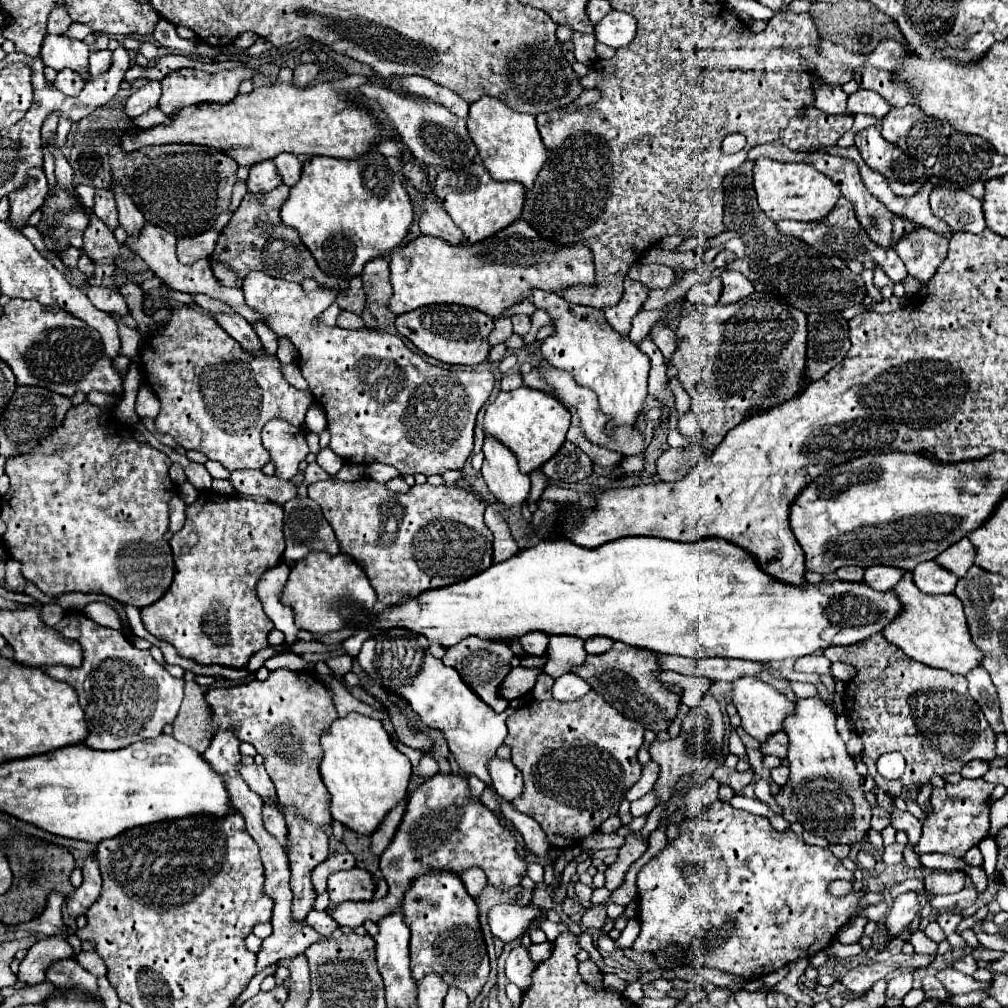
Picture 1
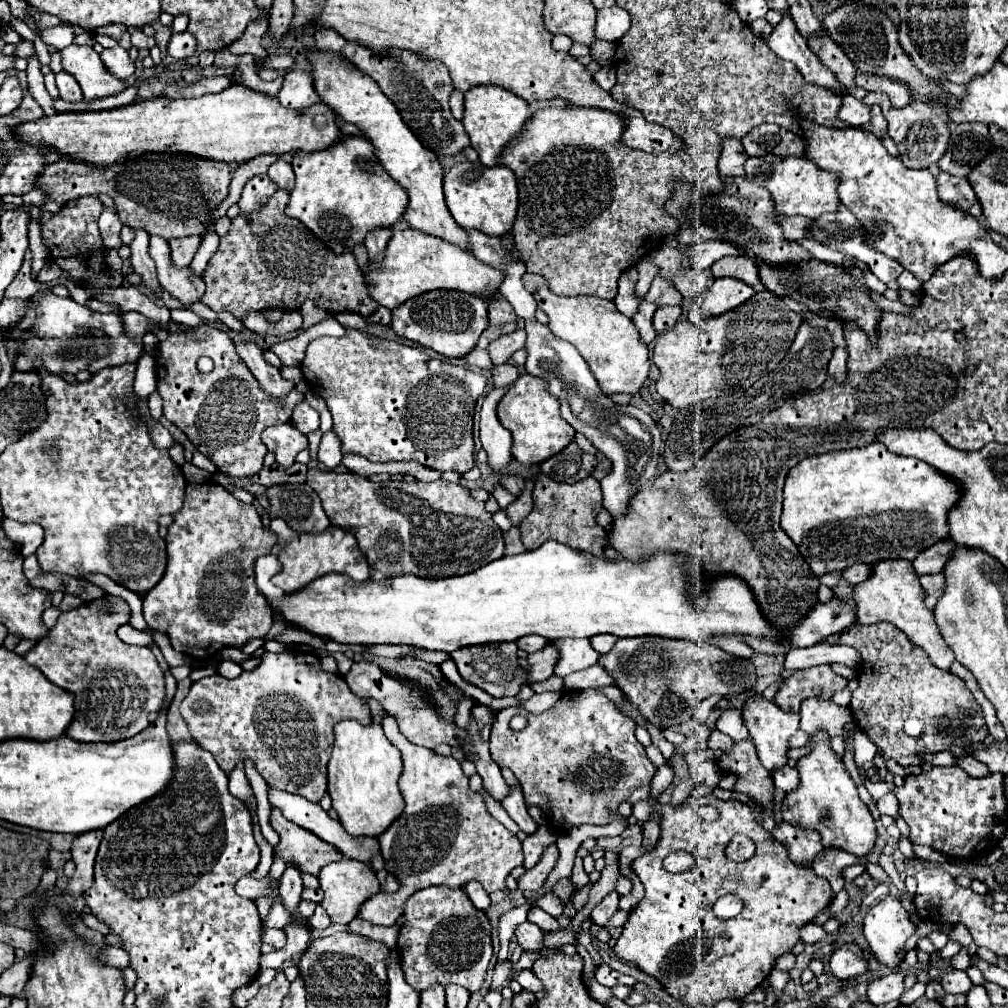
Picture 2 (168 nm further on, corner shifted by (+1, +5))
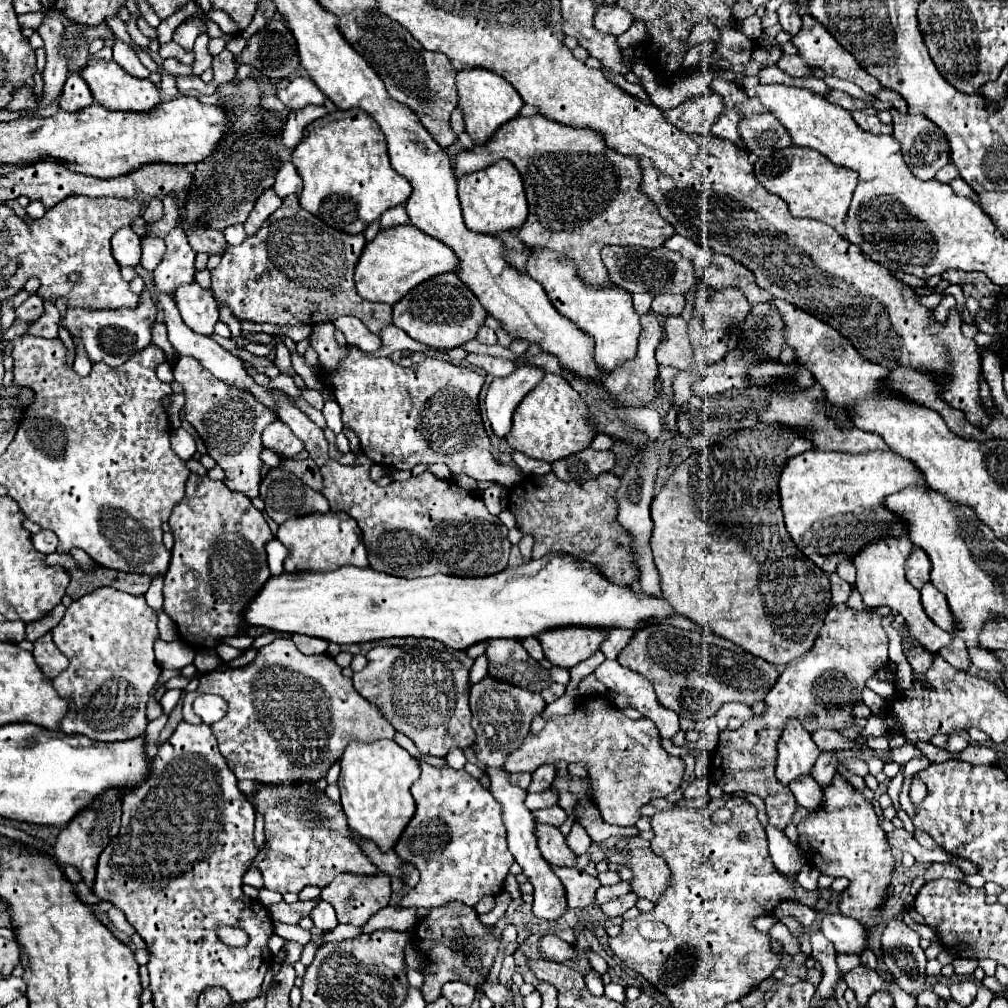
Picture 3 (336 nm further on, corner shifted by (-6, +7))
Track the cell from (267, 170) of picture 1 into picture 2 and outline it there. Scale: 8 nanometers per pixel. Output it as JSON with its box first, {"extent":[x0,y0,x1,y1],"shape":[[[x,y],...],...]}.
{"extent":[239,175,275,215],"shape":[[[255,175],[253,179],[249,179],[243,187],[243,195],[239,199],[239,209],[241,213],[249,215],[259,211],[263,205],[267,205],[269,197],[275,193],[275,183],[267,177],[267,175]]]}

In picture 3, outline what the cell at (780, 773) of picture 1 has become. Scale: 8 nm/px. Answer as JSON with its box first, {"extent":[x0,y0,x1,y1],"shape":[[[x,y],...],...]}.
{"extent":[788,777,822,811],"shape":[[[800,777],[796,781],[790,781],[788,787],[802,807],[806,807],[808,811],[816,811],[816,807],[822,801],[822,791],[812,777]]]}

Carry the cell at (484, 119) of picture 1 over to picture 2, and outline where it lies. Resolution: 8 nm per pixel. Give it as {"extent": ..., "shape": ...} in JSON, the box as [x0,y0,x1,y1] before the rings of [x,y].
{"extent":[463,85,531,167],"shape":[[[479,85],[463,93],[465,97],[465,115],[463,115],[463,127],[471,139],[471,147],[479,153],[479,161],[487,167],[497,165],[499,153],[505,149],[505,145],[519,135],[525,121],[529,119],[531,111],[527,101],[519,99],[517,95],[509,93],[503,87],[497,85]]]}

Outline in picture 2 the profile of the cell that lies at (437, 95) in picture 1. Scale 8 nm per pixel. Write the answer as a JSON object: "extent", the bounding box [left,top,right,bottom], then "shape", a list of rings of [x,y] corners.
{"extent":[451,91,463,121],"shape":[[[453,91],[453,95],[451,95],[451,111],[453,111],[453,117],[457,121],[461,121],[461,117],[463,117],[463,93],[461,91]]]}

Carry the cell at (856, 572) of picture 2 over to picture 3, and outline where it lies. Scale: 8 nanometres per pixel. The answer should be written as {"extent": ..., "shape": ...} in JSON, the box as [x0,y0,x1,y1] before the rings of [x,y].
{"extent":[836,561,856,585],"shape":[[[852,561],[840,563],[840,565],[838,565],[838,569],[836,569],[836,573],[838,573],[844,581],[848,581],[850,585],[856,581],[856,567],[854,567],[854,563],[852,563]]]}

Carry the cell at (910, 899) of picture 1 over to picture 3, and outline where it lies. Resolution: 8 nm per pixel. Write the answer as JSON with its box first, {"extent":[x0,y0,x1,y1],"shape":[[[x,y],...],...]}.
{"extent":[882,919,926,995],"shape":[[[890,919],[882,931],[884,963],[894,981],[912,995],[918,995],[926,979],[926,957],[920,947],[920,935],[902,919]]]}

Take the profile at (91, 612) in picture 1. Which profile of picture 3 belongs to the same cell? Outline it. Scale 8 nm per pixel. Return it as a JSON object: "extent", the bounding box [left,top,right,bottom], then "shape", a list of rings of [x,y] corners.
{"extent":[154,639,196,669],"shape":[[[156,639],[154,653],[156,653],[156,661],[162,669],[184,669],[186,665],[194,663],[194,655],[196,655],[194,649],[180,639],[170,641],[170,643]]]}

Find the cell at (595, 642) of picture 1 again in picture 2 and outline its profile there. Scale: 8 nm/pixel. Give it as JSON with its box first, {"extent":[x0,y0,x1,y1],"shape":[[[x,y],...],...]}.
{"extent":[591,635,617,655],"shape":[[[595,635],[595,637],[591,637],[593,649],[595,649],[597,653],[601,653],[601,655],[605,655],[605,653],[615,645],[615,641],[617,641],[615,635]]]}

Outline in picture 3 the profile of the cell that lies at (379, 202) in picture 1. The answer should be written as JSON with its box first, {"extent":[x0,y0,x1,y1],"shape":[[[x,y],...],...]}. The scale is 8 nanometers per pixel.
{"extent":[292,111,412,235],"shape":[[[336,111],[310,123],[292,153],[292,163],[304,179],[300,207],[348,235],[362,233],[384,211],[404,205],[412,195],[412,185],[388,161],[378,125],[364,111]]]}

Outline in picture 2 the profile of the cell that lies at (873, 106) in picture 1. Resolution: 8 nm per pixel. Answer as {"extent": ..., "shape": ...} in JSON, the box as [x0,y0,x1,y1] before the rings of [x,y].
{"extent":[839,95,871,127],"shape":[[[845,95],[843,97],[843,105],[839,109],[839,121],[847,123],[847,125],[853,125],[853,127],[867,125],[871,121],[869,107],[863,105],[859,99],[855,99],[851,95]]]}

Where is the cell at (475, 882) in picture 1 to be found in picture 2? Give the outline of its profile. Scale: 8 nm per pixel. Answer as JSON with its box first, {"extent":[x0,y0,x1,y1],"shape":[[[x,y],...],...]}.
{"extent":[465,883,491,911],"shape":[[[467,883],[465,893],[469,895],[471,903],[473,903],[473,905],[475,905],[479,911],[487,911],[487,907],[491,905],[487,891],[485,891],[485,889],[483,889],[479,883]]]}

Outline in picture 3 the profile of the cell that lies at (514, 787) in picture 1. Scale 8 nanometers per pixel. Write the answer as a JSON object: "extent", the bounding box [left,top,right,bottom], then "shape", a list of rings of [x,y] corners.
{"extent":[534,823,576,867],"shape":[[[536,823],[534,835],[536,835],[536,839],[538,839],[538,849],[540,849],[542,857],[544,857],[550,865],[572,867],[572,865],[576,863],[576,855],[568,849],[566,839],[564,839],[562,833],[558,831],[558,827],[546,825],[546,823]]]}

